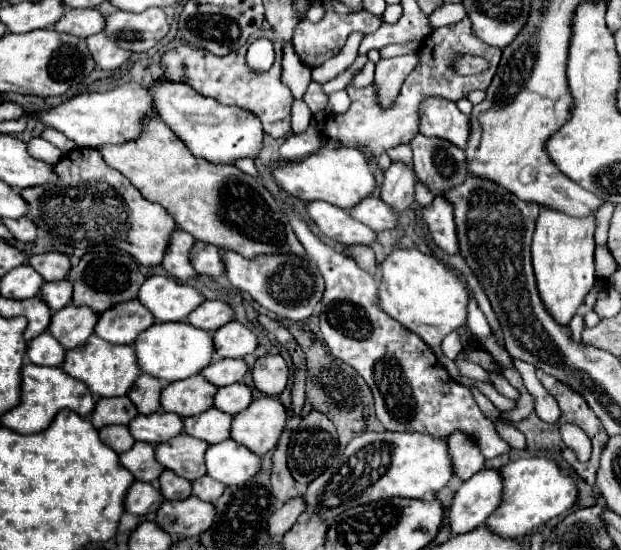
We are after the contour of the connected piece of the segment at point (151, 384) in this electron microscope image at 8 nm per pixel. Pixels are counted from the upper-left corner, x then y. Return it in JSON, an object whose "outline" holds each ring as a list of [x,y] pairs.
{"outline":[[[141,374],[135,380],[135,384],[131,386],[131,390],[129,390],[127,396],[131,398],[131,402],[135,404],[135,408],[137,408],[139,414],[151,414],[151,412],[155,412],[159,408],[161,388],[163,388],[163,384],[159,380]]]}

